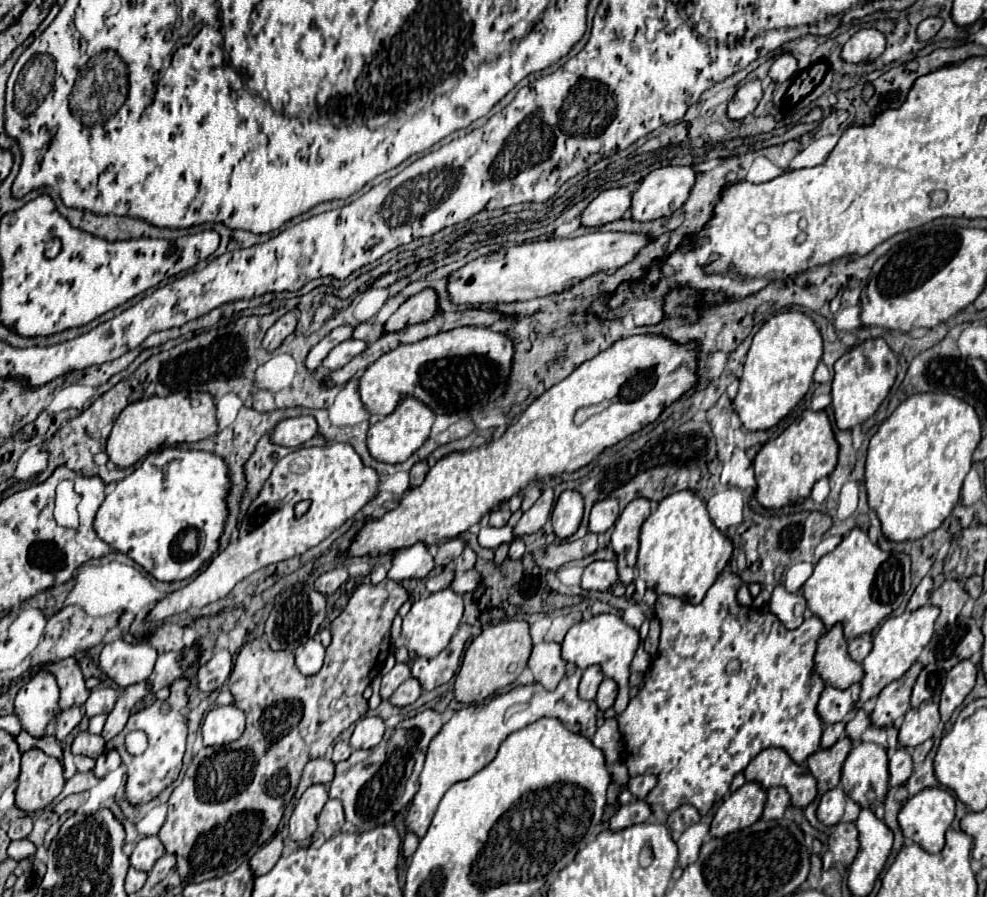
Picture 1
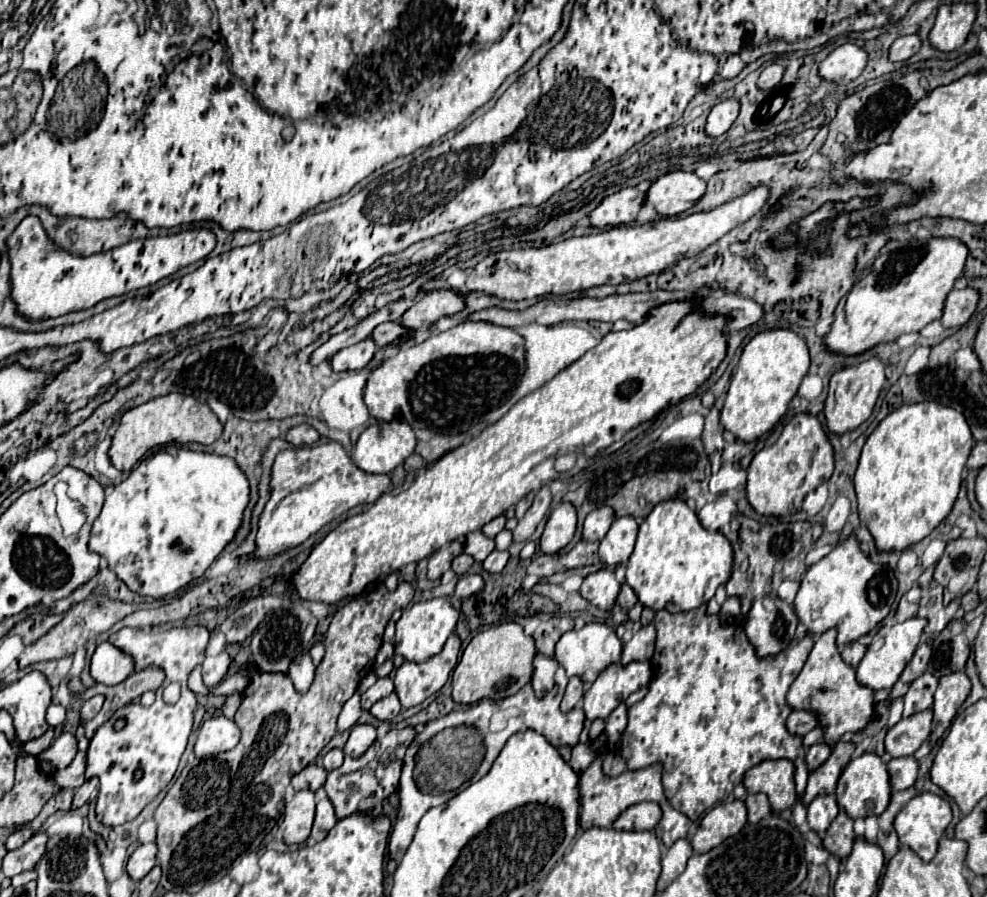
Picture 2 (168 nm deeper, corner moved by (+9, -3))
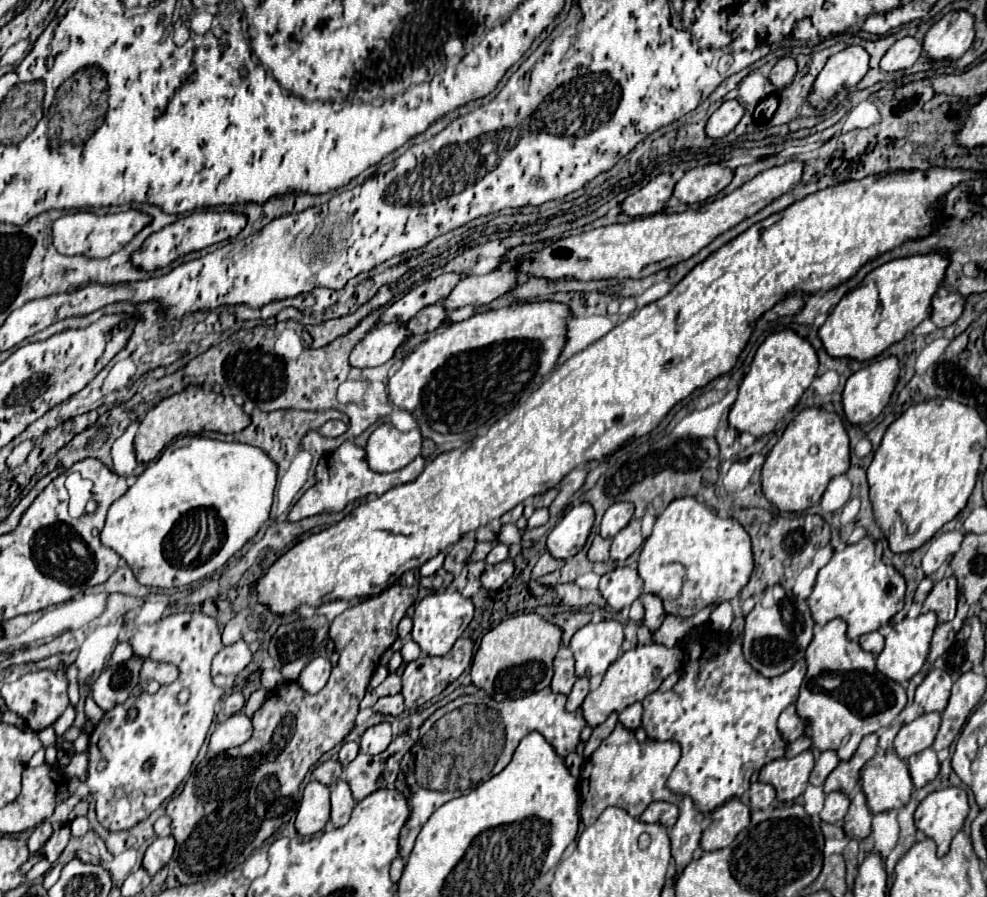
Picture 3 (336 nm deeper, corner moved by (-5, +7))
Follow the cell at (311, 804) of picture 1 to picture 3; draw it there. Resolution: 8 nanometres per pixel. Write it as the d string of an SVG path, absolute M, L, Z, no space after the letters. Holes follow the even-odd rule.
M310 781L304 789L300 809L296 815L296 831L300 835L314 835L324 829L330 819L330 789L318 781Z

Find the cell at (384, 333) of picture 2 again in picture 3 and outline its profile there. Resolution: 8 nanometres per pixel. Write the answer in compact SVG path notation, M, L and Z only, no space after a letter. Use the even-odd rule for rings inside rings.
M436 303L416 313L416 317L412 317L412 321L406 323L406 329L414 335L430 333L430 331L436 331L444 323L444 319L446 319L446 309L440 303Z

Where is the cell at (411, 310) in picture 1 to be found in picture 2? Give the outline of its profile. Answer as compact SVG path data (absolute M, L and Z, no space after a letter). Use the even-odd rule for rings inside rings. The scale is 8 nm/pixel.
M428 291L420 295L420 301L416 301L406 315L402 317L402 325L410 329L420 329L436 323L440 317L454 315L466 307L464 293L460 291Z

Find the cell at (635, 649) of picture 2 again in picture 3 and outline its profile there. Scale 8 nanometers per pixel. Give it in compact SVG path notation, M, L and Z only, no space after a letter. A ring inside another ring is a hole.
M712 605L712 607L708 607L708 609L702 609L698 615L688 617L688 619L686 619L686 617L666 615L666 619L662 621L662 625L660 625L656 631L652 631L652 641L654 641L654 643L660 643L660 645L664 645L664 647L674 647L676 643L680 643L680 641L686 637L686 633L688 633L692 627L708 623L710 613L712 613L714 609L716 609L716 605Z

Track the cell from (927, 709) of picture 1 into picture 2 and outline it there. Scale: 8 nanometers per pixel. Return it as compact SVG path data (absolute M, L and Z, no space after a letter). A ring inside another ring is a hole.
M930 709L902 719L886 733L886 741L884 741L886 753L890 757L914 755L918 751L918 747L928 739L930 727L932 727L932 711Z

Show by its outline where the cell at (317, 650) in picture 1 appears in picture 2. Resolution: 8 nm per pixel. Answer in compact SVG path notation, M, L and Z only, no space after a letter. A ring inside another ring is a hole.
M300 655L292 665L290 665L290 671L288 671L288 677L292 679L294 683L294 689L298 693L306 693L312 685L312 679L314 679L314 663L310 659L310 655Z

